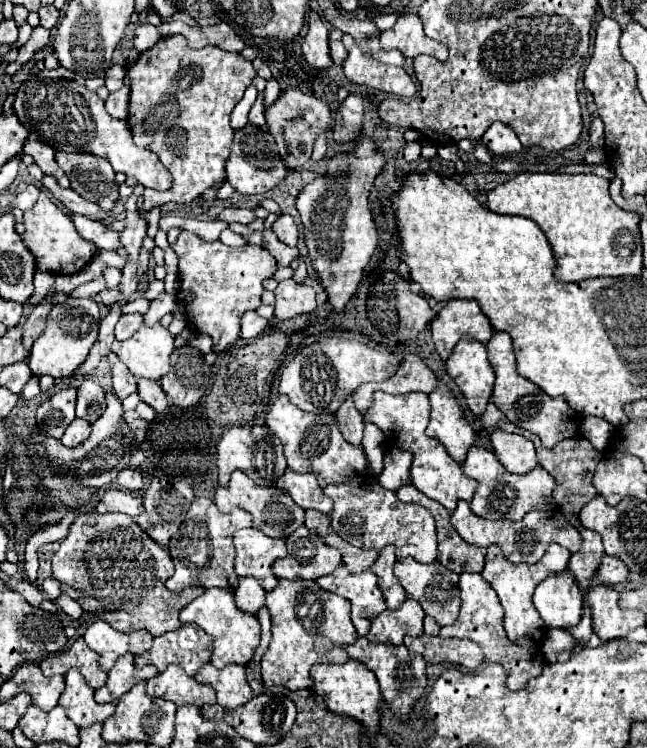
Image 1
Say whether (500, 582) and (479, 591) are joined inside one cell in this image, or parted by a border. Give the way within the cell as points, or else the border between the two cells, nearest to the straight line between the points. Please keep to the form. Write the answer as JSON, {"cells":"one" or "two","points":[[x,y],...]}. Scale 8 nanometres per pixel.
{"cells":"two","points":[[481,574],[484,581],[487,581],[488,585],[494,589],[498,596],[498,601],[500,601],[504,608],[503,626],[506,635],[510,638]]}

